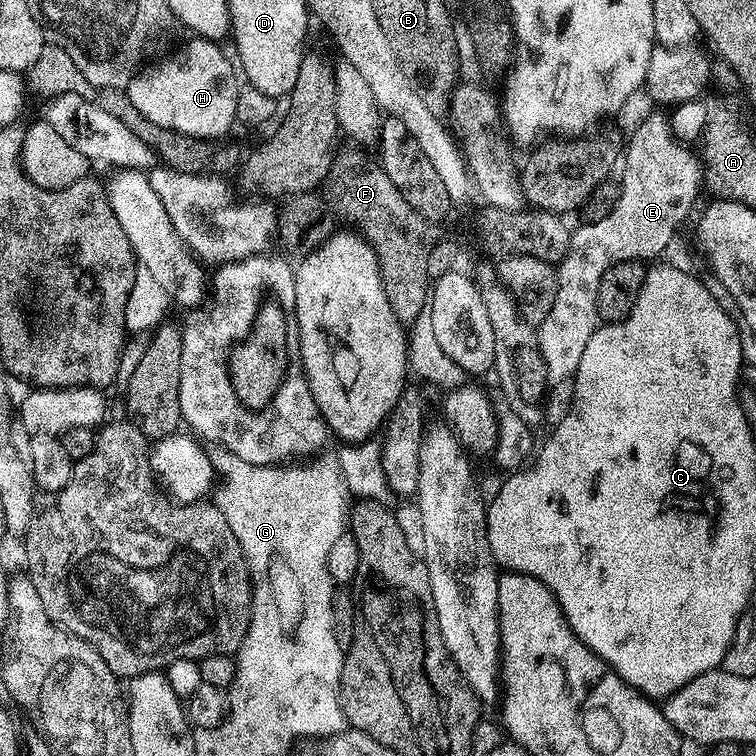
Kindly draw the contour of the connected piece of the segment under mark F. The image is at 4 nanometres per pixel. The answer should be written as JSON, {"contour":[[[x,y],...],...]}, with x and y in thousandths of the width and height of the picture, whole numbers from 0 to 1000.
{"contour":[[[451,200],[439,220],[438,243],[444,270],[455,279],[456,288],[472,296],[467,298],[497,332],[508,382],[516,405],[521,405],[521,415],[526,415],[530,429],[544,430],[569,394],[563,341],[569,341],[574,311],[566,303],[570,302],[567,292],[532,262],[526,246],[516,241],[503,216],[481,201]]]}

